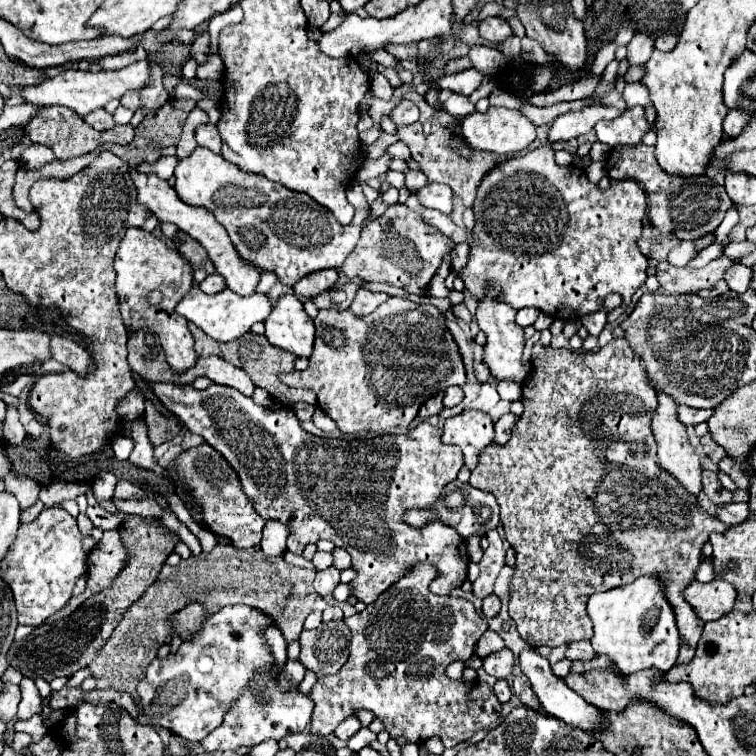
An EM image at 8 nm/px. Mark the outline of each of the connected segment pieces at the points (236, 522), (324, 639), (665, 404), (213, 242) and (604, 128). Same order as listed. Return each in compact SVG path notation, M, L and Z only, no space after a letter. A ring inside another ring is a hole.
M208 443L182 451L168 469L164 469L170 479L182 481L194 501L200 505L200 513L204 517L206 529L214 535L226 537L236 547L254 547L258 545L258 535L262 535L262 523L266 523L258 511L254 509L248 495L242 491L242 483L238 473L228 465L228 461Z
M344 619L322 623L312 631L302 631L300 661L318 677L336 673L348 659L348 645L350 629L344 625Z
M658 393L658 411L654 413L654 419L652 419L652 431L654 431L656 443L658 443L658 463L660 463L660 467L664 471L668 471L670 475L674 475L678 479L678 483L690 495L698 497L698 493L702 491L702 483L700 483L700 461L698 461L698 455L694 453L694 449L688 443L686 427L676 417L676 401L670 399L668 395Z
M132 171L132 181L134 181L136 191L138 191L138 203L142 203L148 211L152 211L160 223L174 223L178 229L186 231L188 235L192 235L196 241L200 241L208 249L208 255L210 255L216 271L226 279L226 285L234 293L238 293L238 295L252 295L254 293L256 285L260 283L260 269L242 259L242 255L236 251L234 243L230 241L228 231L216 221L212 211L208 211L206 207L186 205L168 181L158 179L152 173L144 175L138 171Z
M644 107L626 109L620 117L612 121L598 121L596 137L600 143L606 143L610 147L618 145L638 145L646 131L650 131L650 125L644 119Z

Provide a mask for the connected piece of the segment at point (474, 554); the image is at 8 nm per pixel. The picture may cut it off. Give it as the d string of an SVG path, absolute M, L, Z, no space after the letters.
M480 535L478 539L466 539L466 543L468 543L468 555L470 555L472 563L478 563L480 557L482 557L482 549L480 549L480 539L482 537L484 535Z

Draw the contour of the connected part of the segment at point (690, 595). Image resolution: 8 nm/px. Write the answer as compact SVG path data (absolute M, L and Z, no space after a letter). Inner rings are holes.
M692 581L682 591L682 595L696 609L700 619L704 619L706 623L726 615L726 611L734 607L734 599L736 599L734 587L726 581L710 581L710 583Z

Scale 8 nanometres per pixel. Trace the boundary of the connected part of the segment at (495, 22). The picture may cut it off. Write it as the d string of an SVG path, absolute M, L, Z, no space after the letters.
M486 17L478 29L480 29L480 35L490 43L500 43L514 35L512 27L502 17Z

